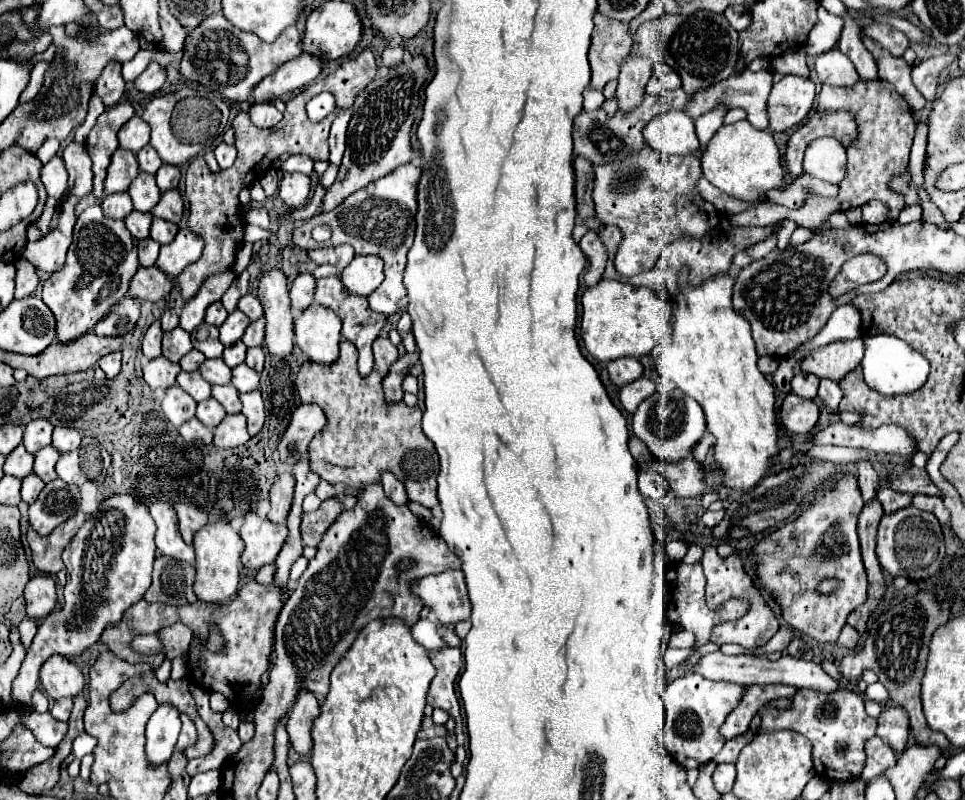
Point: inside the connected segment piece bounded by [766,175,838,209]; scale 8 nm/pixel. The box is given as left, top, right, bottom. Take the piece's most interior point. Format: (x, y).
(794, 196)

